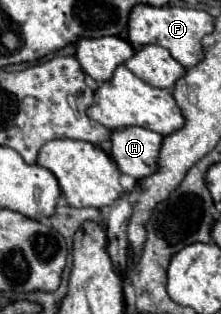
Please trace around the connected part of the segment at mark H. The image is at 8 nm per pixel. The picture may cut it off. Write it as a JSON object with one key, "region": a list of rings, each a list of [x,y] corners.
{"region":[[[121,127],[111,131],[111,159],[119,171],[143,179],[155,171],[161,135],[145,127]]]}

